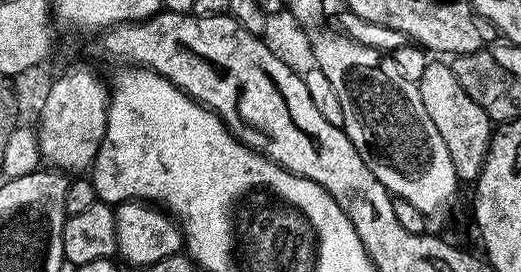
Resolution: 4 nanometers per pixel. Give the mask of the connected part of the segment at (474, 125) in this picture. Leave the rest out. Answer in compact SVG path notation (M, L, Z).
M429 62L419 82L422 94L422 106L426 106L426 114L430 114L430 122L442 134L442 142L446 142L446 150L450 150L450 162L454 162L457 181L474 182L480 177L484 159L488 153L488 141L494 131L493 121L488 119L486 110L462 90L458 78L454 78L451 63L436 64Z

